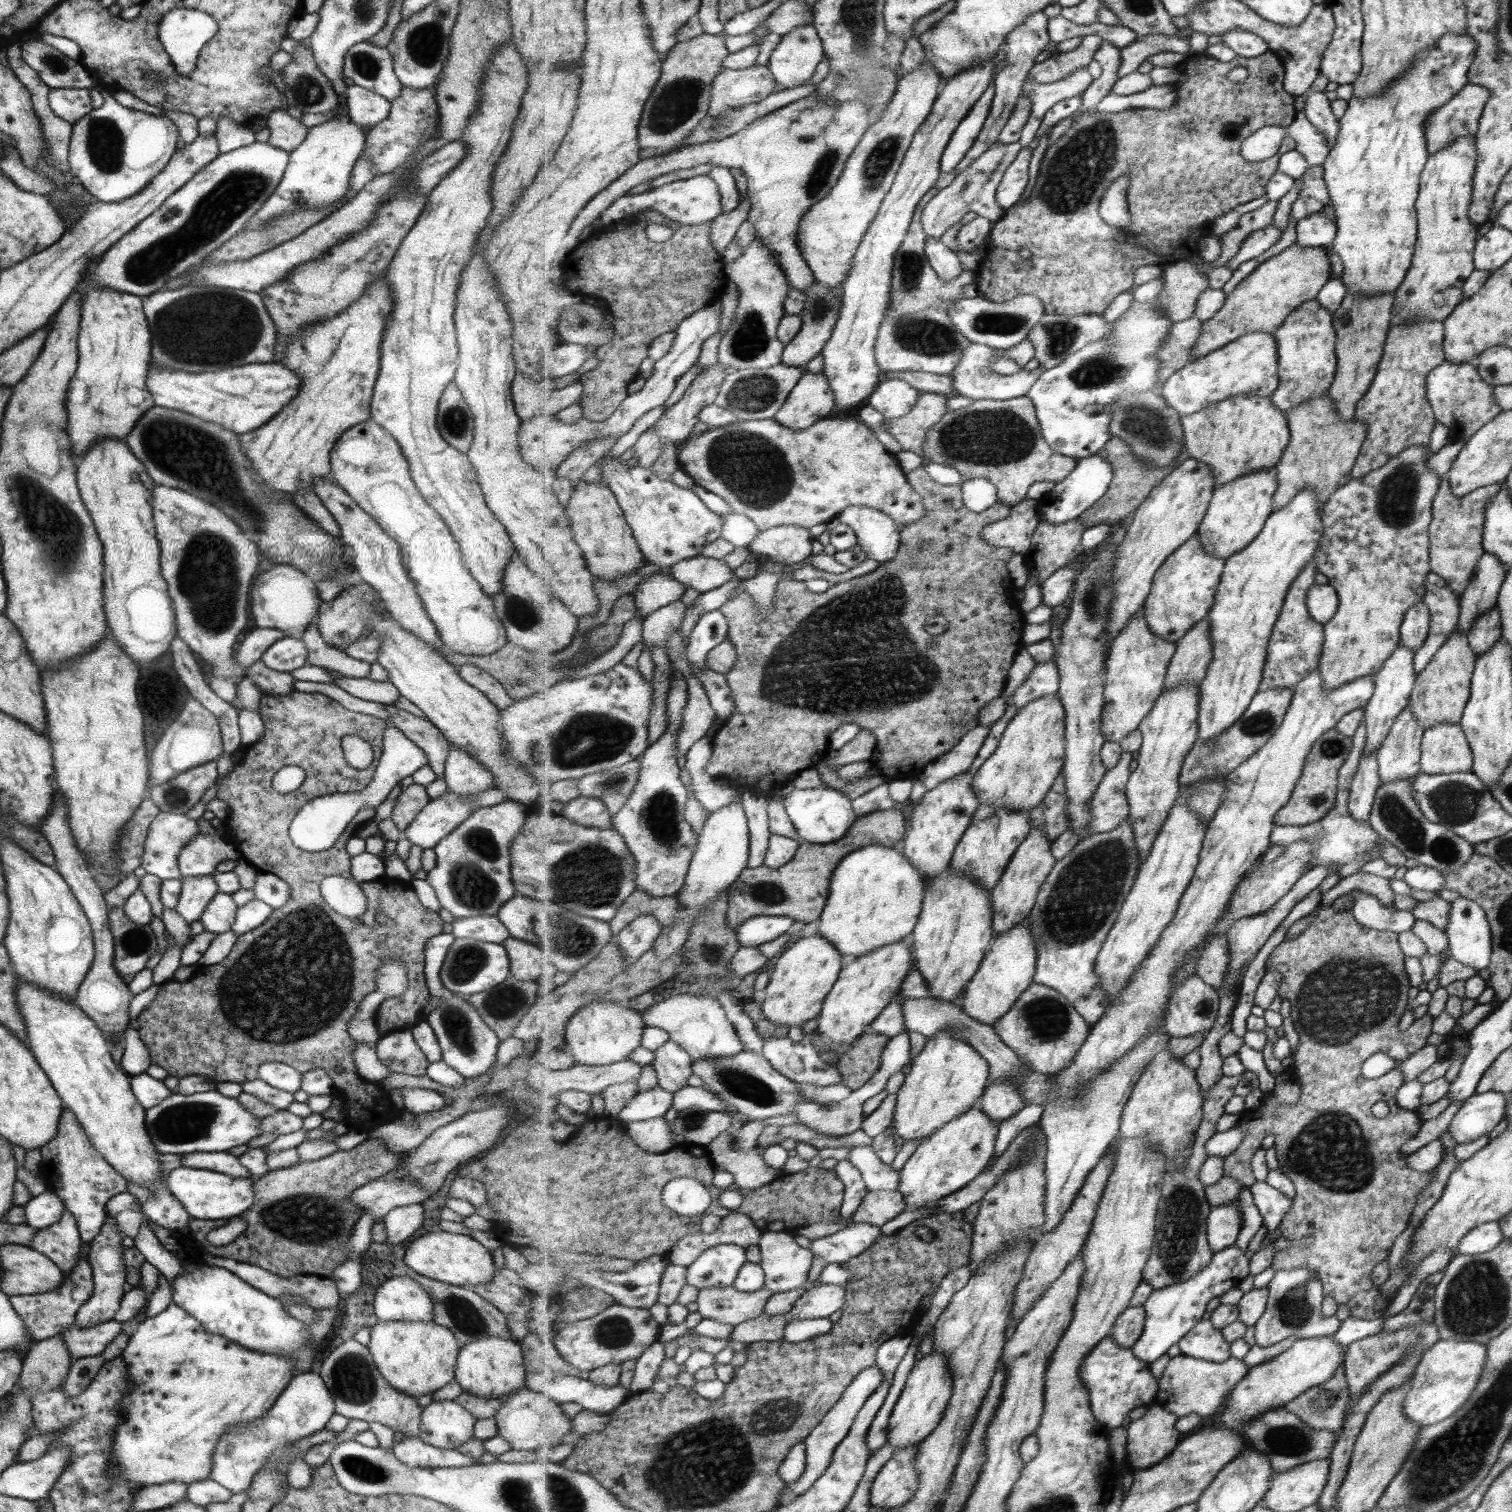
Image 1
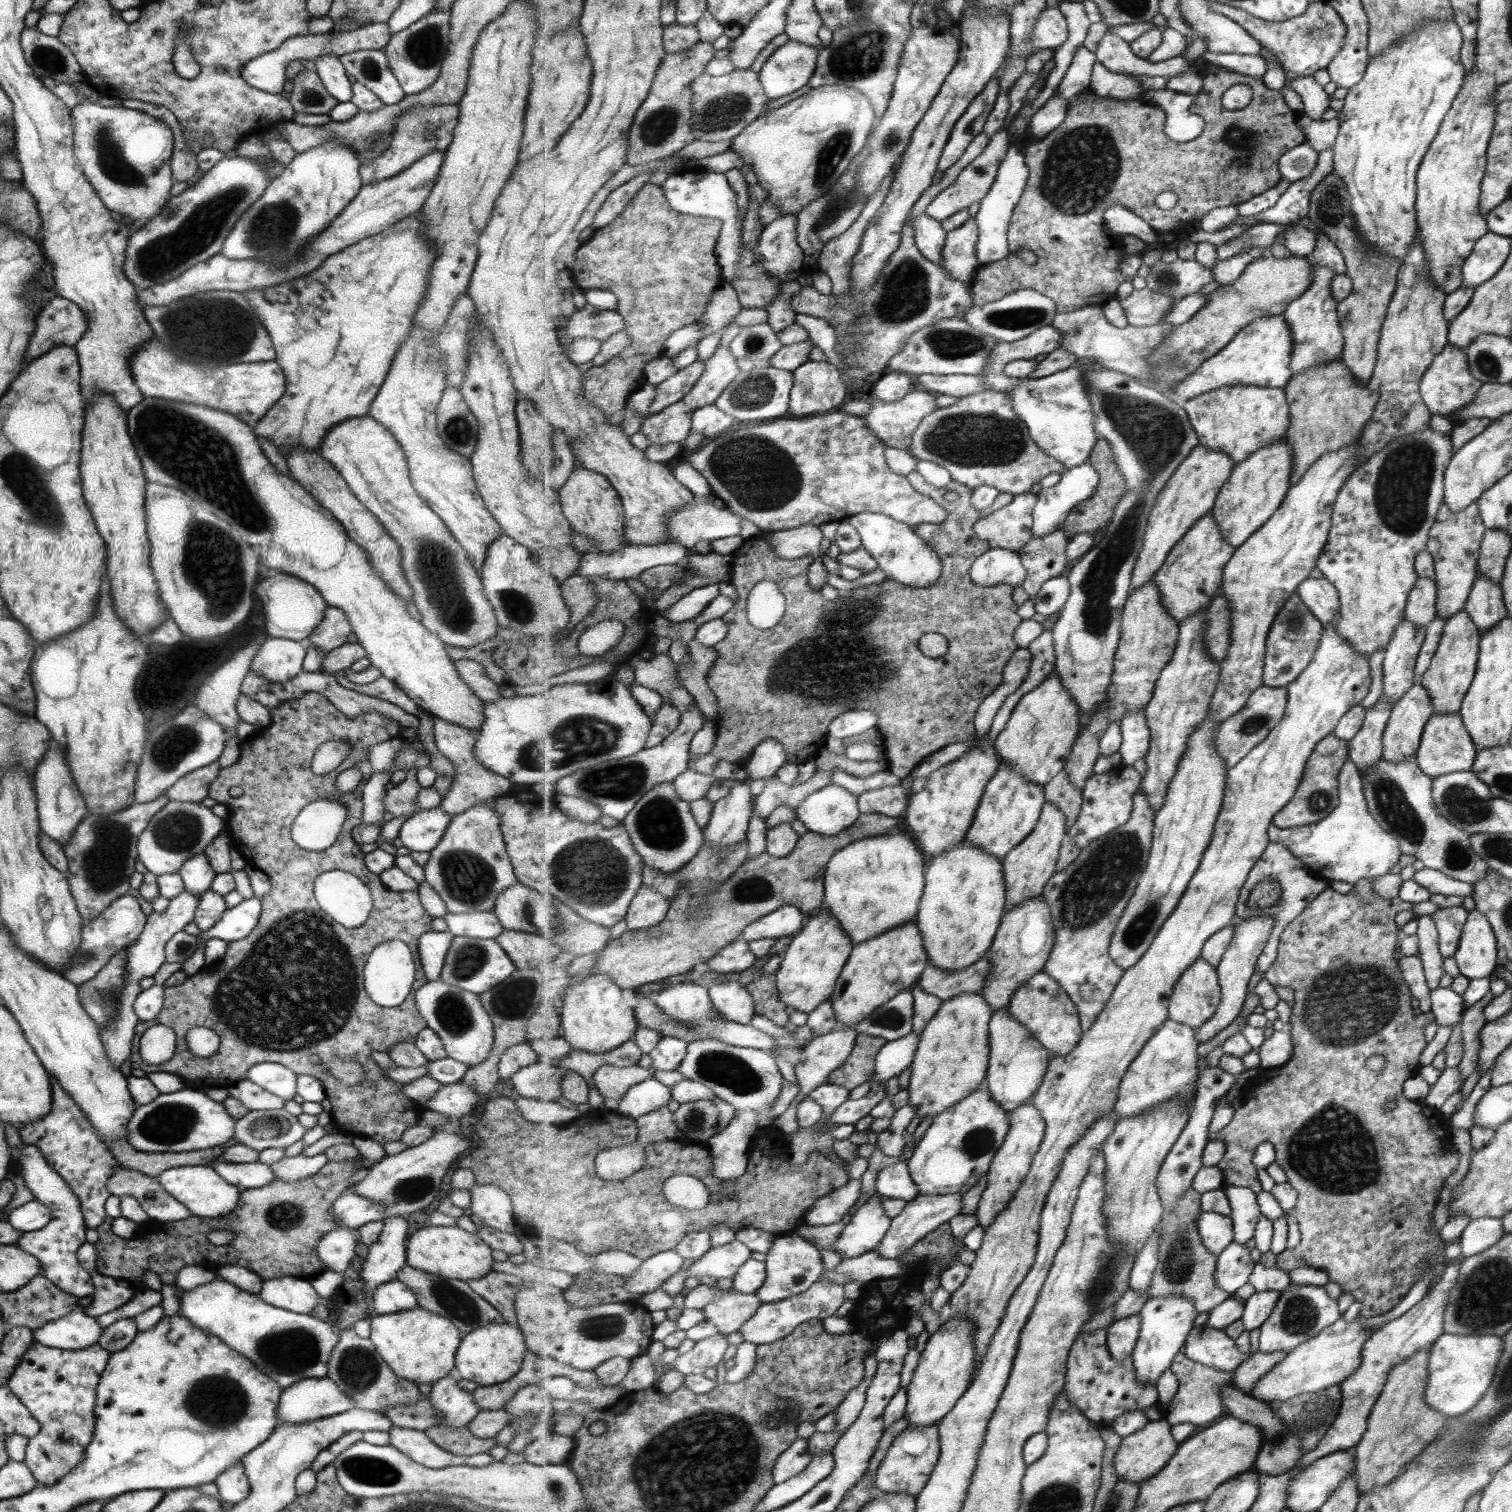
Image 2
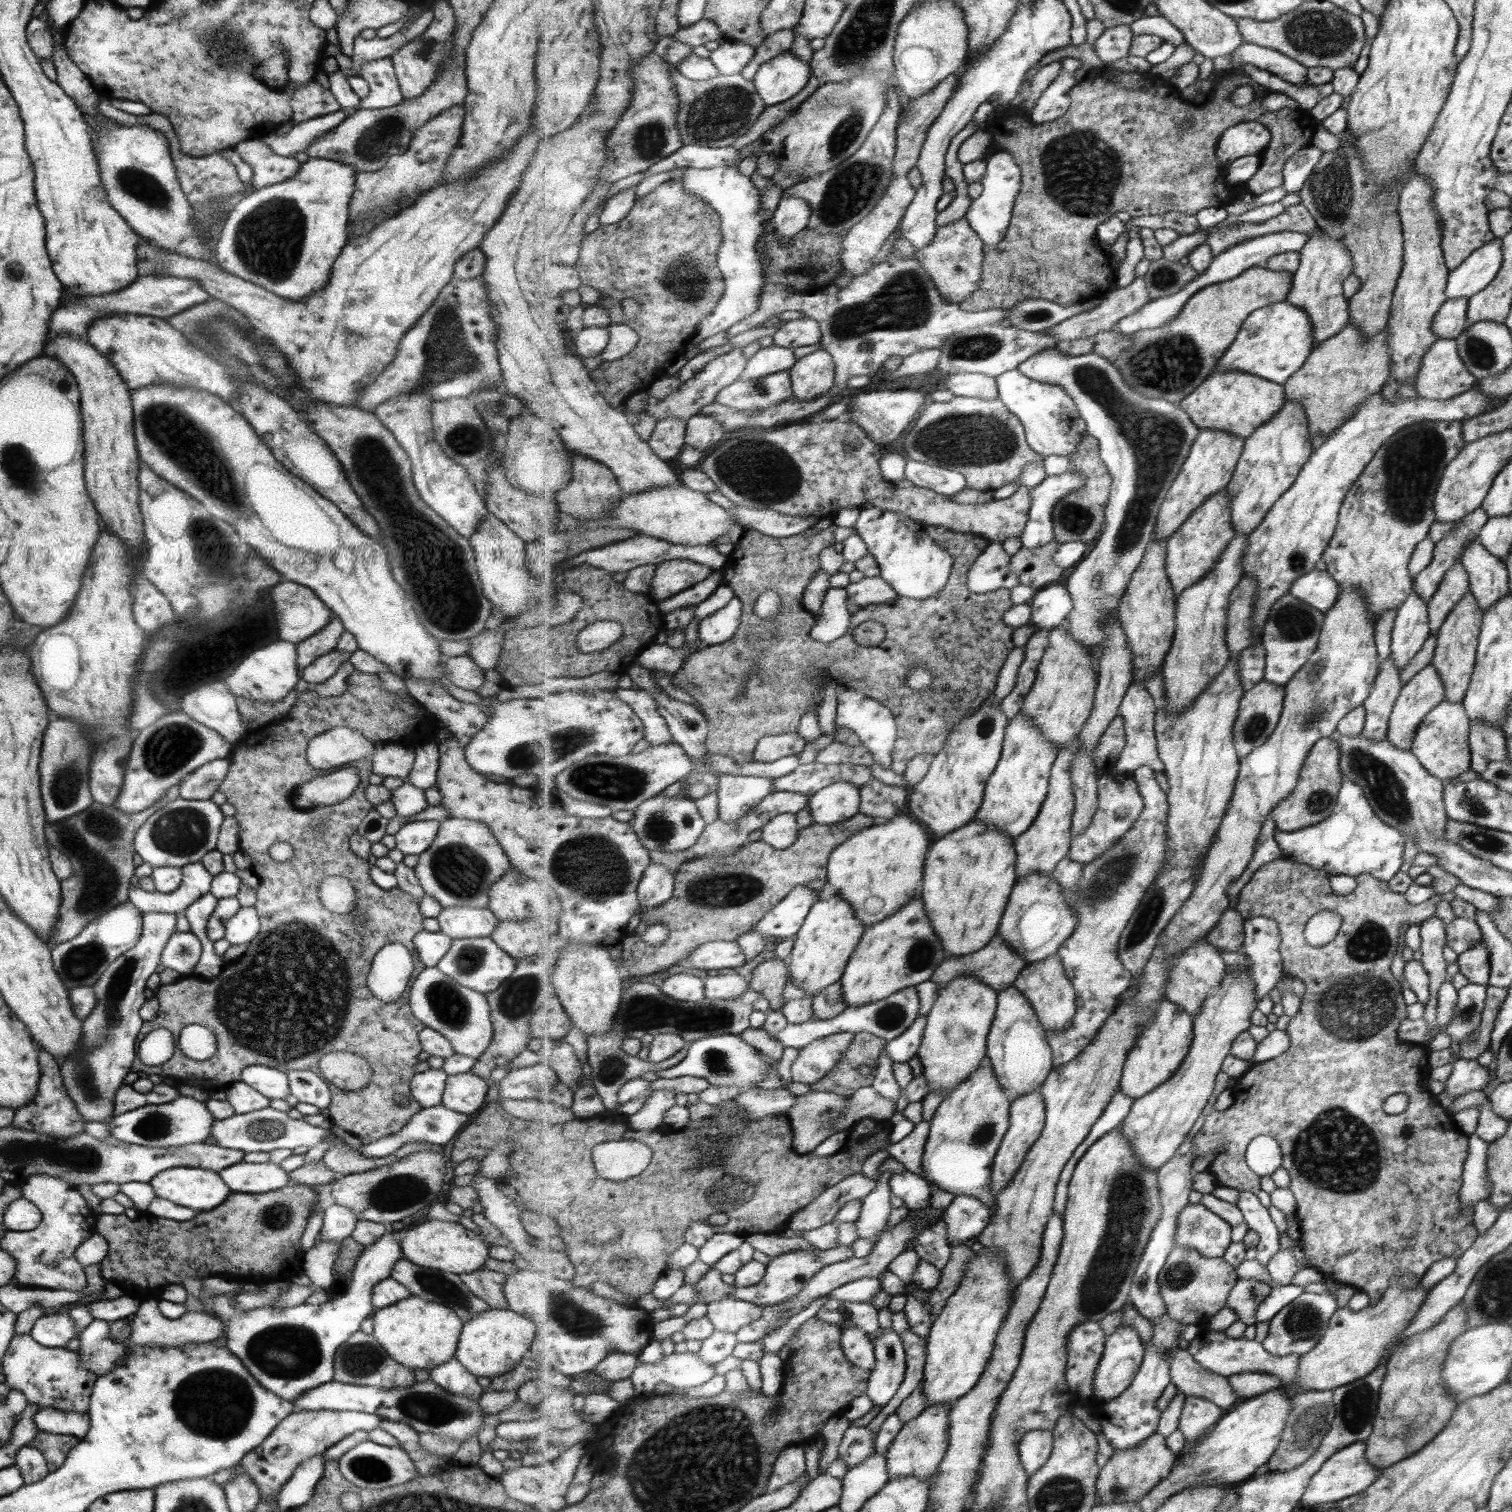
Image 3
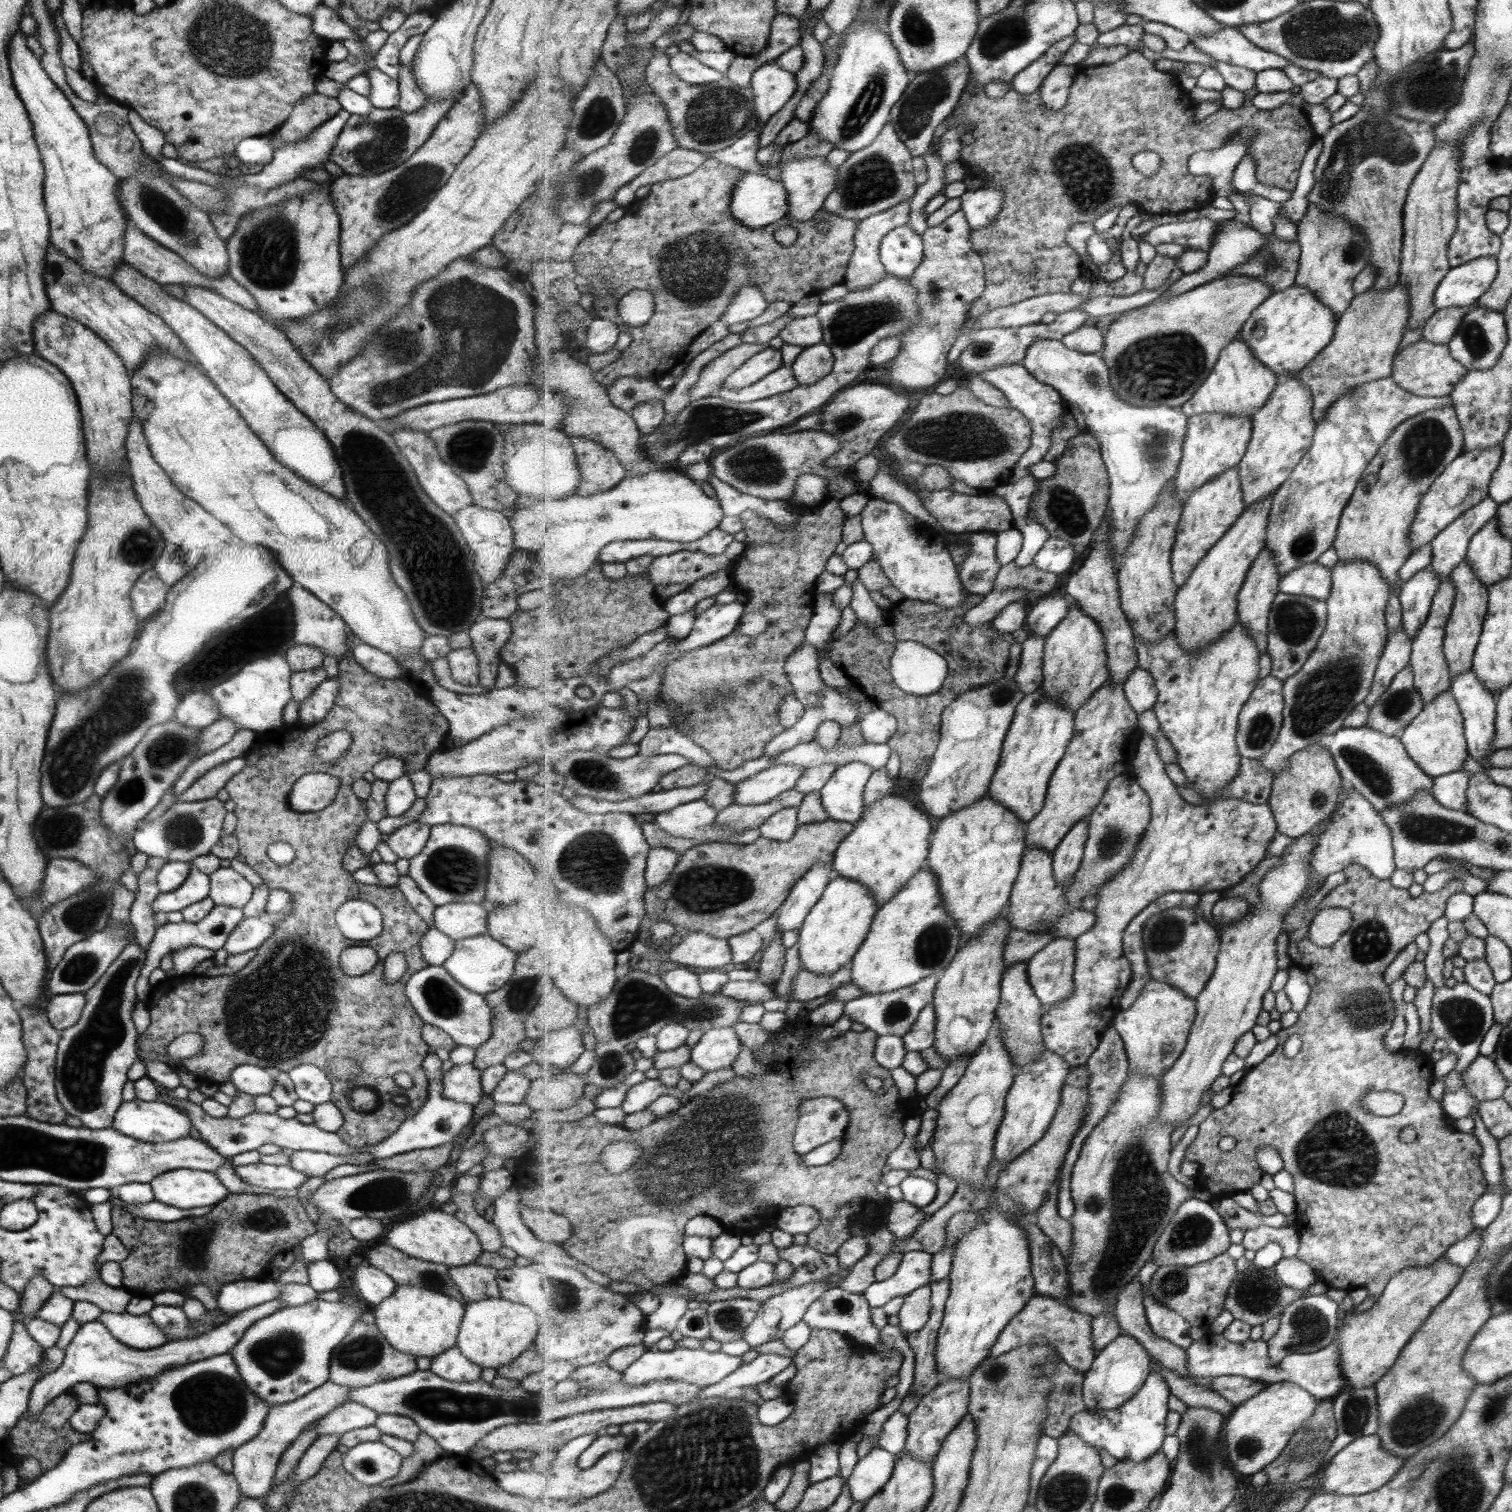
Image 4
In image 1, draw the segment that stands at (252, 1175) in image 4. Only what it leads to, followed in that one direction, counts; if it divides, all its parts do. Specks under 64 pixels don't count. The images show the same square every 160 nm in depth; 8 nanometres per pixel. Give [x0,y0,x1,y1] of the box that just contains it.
[179,1152,249,1178]

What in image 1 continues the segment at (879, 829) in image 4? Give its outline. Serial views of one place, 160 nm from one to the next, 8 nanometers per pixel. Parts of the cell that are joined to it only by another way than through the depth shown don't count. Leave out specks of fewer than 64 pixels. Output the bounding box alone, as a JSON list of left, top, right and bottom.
[818,844,926,961]

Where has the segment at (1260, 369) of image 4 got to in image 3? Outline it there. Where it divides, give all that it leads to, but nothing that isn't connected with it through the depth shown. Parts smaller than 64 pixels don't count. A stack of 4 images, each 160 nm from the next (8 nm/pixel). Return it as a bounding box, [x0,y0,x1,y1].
[1179,368,1286,440]

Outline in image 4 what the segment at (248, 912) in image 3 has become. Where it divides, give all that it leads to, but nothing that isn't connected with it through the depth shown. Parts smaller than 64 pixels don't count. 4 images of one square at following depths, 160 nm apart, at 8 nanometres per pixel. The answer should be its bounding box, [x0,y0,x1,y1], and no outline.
[222,910,284,954]

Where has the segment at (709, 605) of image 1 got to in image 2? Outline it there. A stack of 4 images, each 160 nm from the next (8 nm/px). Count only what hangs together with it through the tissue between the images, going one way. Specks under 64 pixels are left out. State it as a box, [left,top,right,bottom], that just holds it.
[661,582,721,623]

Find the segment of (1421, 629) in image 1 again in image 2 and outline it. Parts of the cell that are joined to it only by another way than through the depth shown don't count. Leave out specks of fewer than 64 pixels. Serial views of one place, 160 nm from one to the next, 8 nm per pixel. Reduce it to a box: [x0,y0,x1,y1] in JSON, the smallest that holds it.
[1403,577,1436,626]

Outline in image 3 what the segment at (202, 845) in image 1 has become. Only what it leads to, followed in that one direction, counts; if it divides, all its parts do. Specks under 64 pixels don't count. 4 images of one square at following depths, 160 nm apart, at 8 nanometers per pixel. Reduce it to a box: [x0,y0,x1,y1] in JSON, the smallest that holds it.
[128,862,212,913]

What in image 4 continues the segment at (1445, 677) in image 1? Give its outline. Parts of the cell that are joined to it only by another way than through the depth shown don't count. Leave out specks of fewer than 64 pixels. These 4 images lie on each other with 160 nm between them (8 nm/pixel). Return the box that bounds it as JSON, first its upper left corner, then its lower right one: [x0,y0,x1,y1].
[1443,560,1487,680]

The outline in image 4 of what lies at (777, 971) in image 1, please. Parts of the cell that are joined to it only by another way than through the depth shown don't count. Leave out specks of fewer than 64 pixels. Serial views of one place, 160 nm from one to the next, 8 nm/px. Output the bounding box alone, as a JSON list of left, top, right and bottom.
[797,876,880,974]

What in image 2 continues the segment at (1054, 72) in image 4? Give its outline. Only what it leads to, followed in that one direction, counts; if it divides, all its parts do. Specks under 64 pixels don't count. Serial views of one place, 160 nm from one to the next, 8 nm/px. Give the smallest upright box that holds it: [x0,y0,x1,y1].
[1029,93,1070,139]

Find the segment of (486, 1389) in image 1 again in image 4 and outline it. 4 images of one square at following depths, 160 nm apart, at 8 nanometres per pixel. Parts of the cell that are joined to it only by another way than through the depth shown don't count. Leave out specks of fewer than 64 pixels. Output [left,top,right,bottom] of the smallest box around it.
[455,1298,543,1368]

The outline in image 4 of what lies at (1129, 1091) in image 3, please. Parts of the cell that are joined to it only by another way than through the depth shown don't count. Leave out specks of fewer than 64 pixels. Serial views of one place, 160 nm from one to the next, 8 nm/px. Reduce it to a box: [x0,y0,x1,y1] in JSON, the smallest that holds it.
[1114,978,1198,1075]

